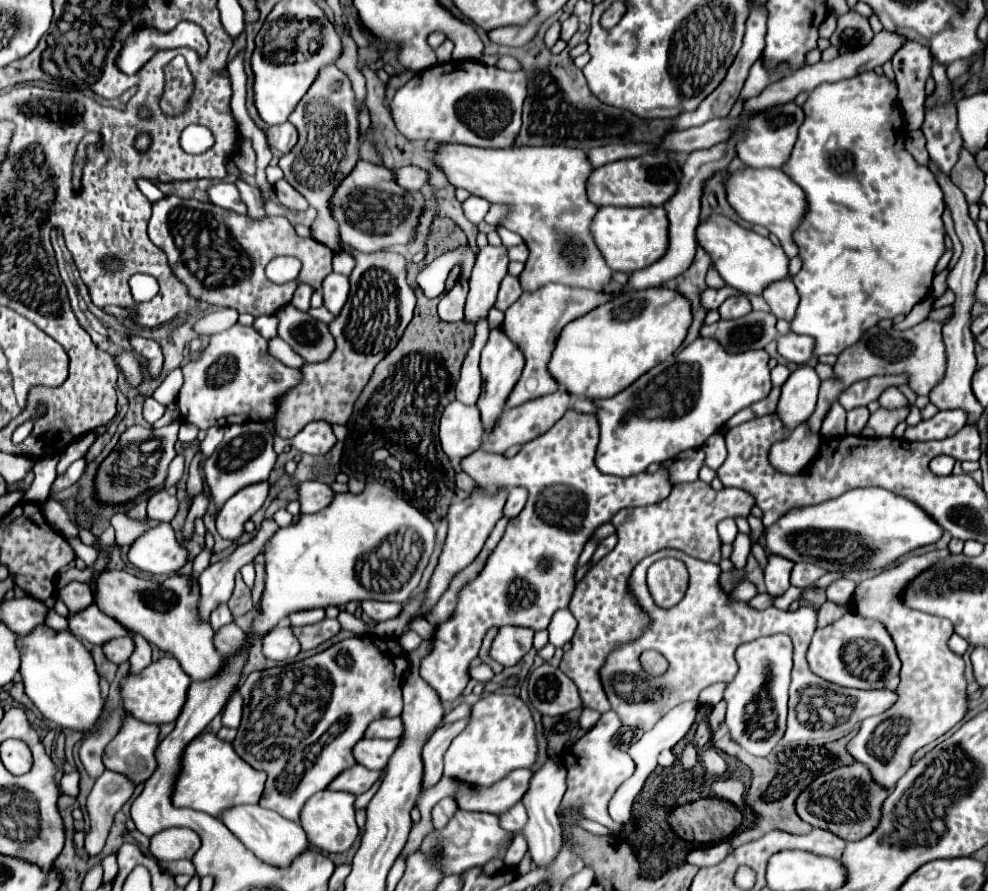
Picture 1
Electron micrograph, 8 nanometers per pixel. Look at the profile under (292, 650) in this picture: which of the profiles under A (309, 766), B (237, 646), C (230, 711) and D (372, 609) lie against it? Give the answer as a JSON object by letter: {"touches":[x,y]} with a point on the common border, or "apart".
{"A":{"touches":[280,663]},"B":"apart","C":"apart","D":"apart"}

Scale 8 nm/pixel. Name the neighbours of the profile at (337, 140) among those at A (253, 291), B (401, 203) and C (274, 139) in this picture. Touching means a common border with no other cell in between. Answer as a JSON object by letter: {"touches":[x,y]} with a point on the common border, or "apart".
{"A":{"touches":[324,244]},"B":{"touches":[332,201]},"C":{"touches":[297,137]}}

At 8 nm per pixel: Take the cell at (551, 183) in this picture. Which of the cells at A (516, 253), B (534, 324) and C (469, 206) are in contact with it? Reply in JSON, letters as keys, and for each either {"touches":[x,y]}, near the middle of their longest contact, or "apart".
{"A":{"touches":[528,251]},"B":{"touches":[565,286]},"C":{"touches":[481,197]}}

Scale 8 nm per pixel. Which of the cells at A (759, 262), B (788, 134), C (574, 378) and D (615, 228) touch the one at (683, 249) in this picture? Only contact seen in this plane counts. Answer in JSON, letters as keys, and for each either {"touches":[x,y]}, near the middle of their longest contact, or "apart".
{"A":{"touches":[695,233]},"B":{"touches":[735,150]},"C":{"touches":[644,288]},"D":{"touches":[666,249]}}

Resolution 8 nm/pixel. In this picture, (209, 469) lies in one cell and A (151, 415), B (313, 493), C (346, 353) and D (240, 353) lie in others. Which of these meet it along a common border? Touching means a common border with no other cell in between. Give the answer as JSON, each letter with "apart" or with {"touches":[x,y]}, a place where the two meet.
{"A":"apart","B":"apart","C":{"touches":[274,428]},"D":{"touches":[248,421]}}

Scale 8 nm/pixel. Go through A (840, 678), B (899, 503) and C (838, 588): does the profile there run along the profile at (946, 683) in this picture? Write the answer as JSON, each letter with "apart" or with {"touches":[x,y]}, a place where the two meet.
{"A":{"touches":[884,628]},"B":{"touches":[890,565]},"C":{"touches":[853,592]}}

